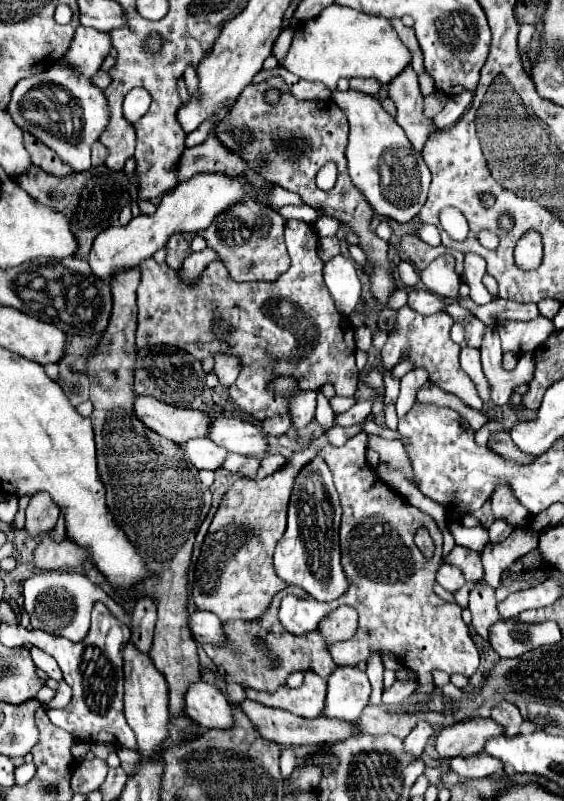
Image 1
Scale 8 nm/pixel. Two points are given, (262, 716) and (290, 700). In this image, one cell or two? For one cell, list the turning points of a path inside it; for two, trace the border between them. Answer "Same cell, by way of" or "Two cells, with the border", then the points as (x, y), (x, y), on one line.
Two cells, with the border (248, 698), (266, 707), (289, 711), (291, 714), (298, 715), (298, 717), (315, 719), (323, 715)

